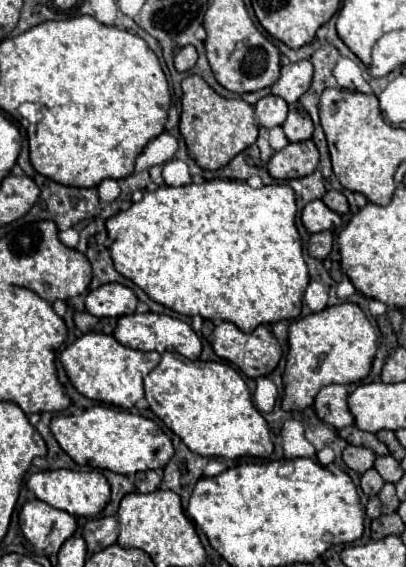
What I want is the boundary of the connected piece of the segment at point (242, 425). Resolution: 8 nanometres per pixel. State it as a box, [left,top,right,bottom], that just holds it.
[145,351,273,457]

